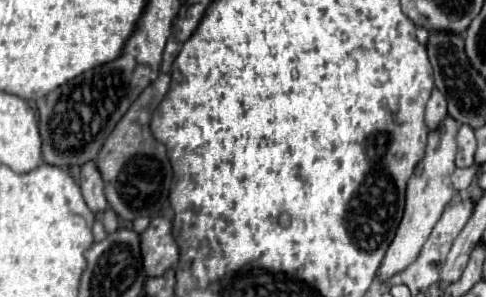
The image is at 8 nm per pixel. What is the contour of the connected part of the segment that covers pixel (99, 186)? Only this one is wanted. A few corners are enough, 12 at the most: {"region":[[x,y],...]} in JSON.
{"region":[[95,162],[81,166],[83,198],[93,212],[103,212],[107,200]]}

